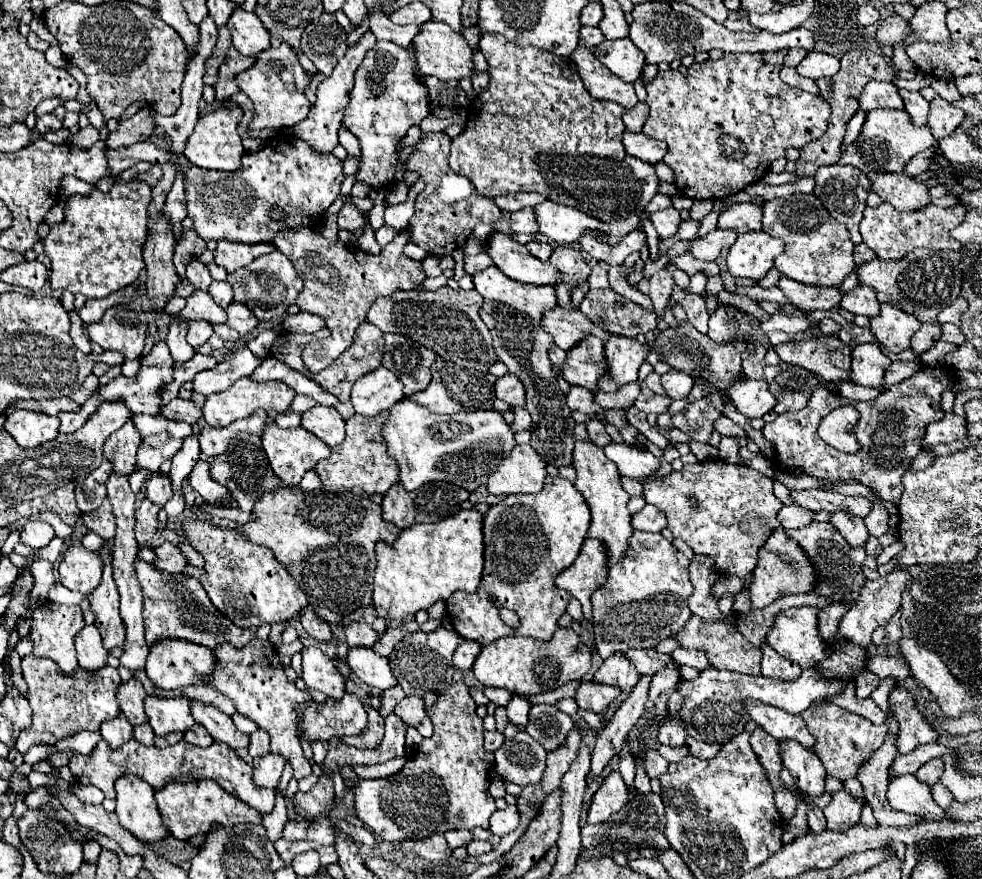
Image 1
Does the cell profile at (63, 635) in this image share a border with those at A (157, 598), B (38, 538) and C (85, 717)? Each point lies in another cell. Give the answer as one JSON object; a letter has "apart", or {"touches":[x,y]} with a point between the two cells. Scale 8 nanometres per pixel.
{"A":"apart","B":"apart","C":{"touches":[55,663]}}

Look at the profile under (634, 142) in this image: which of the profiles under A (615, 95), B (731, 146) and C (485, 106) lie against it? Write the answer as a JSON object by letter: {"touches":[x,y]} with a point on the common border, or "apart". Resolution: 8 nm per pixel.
{"A":"apart","B":{"touches":[657,139]},"C":{"touches":[632,155]}}

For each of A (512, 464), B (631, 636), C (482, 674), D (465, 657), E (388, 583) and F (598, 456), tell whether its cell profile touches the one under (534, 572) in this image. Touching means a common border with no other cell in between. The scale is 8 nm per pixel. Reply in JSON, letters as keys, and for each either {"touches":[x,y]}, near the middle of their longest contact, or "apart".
{"A":{"touches":[527,493]},"B":"apart","C":{"touches":[522,635]},"D":{"touches":[473,641]},"E":{"touches":[482,565]},"F":{"touches":[587,505]}}

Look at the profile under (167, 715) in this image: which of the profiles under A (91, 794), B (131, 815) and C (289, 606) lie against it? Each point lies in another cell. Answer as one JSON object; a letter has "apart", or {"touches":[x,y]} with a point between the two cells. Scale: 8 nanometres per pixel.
{"A":"apart","B":"apart","C":"apart"}

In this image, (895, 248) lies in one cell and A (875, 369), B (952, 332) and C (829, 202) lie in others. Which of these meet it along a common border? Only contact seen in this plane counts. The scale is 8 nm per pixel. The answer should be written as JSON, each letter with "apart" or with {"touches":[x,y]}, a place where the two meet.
{"A":"apart","B":"apart","C":{"touches":[861,220]}}

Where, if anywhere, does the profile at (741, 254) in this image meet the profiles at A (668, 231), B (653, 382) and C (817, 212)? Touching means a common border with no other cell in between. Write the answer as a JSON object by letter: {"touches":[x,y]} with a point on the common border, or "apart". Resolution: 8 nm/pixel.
{"A":"apart","B":"apart","C":{"touches":[775,237]}}

